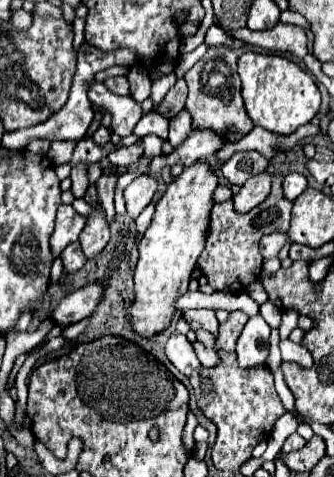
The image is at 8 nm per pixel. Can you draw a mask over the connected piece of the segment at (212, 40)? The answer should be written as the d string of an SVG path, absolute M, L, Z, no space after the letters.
M212 25L206 32L205 44L208 46L230 45L239 48L245 44L237 39L232 39L219 27Z

